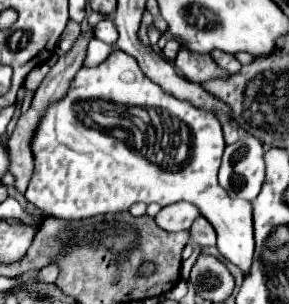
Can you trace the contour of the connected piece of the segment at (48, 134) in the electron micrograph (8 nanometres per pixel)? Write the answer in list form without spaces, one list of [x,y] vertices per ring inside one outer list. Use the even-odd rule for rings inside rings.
[[[116,51],[98,67],[82,67],[72,79],[68,93],[46,107],[32,139],[34,175],[26,199],[42,213],[62,219],[86,219],[102,213],[128,211],[134,203],[158,203],[166,207],[188,201],[196,205],[200,215],[216,229],[218,251],[248,273],[254,253],[252,203],[232,199],[220,187],[216,175],[224,147],[220,121],[210,111],[162,91],[162,87],[142,73],[134,57]],[[132,107],[166,113],[176,123],[176,133],[180,135],[182,131],[186,137],[182,151],[176,151],[180,141],[168,139],[174,149],[162,149],[156,161],[150,161],[126,141],[116,139],[112,129],[120,129],[122,123],[130,121],[126,113],[130,113]]]

